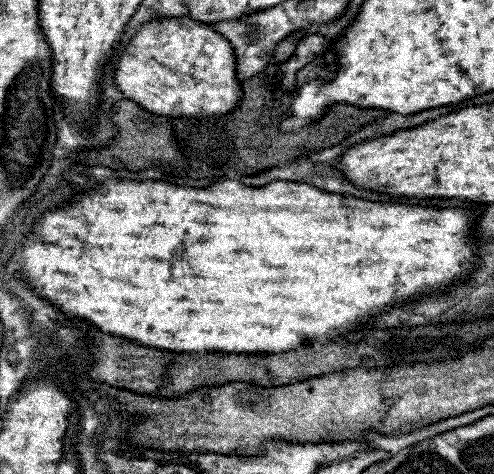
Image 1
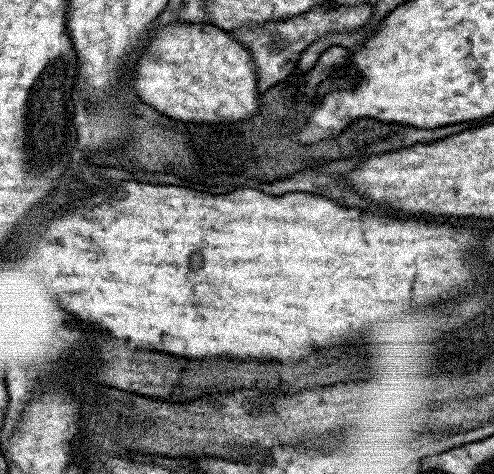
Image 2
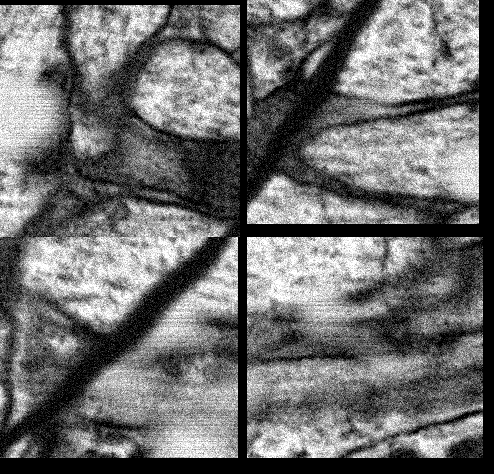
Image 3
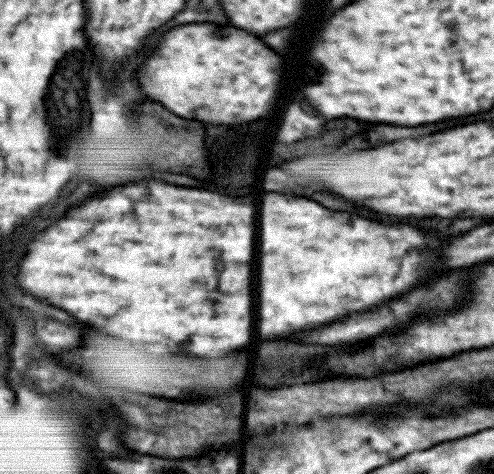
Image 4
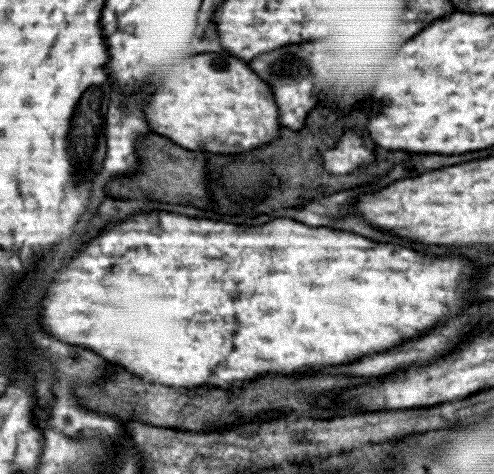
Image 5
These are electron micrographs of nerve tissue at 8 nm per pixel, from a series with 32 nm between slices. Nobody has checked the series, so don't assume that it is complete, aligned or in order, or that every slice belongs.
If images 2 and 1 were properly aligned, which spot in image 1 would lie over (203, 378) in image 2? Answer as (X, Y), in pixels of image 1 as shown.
(191, 371)

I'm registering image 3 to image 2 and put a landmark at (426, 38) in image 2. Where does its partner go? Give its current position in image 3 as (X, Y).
(386, 12)

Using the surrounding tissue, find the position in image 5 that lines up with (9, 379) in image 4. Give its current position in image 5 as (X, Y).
(40, 419)

